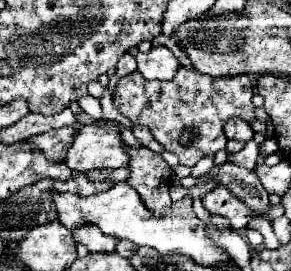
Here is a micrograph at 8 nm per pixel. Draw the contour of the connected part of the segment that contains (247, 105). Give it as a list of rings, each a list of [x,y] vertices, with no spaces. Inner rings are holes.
[[[180,67],[180,73],[172,81],[148,81],[138,71],[122,77],[112,93],[114,107],[128,117],[136,125],[146,125],[154,139],[180,157],[180,165],[194,167],[198,159],[206,155],[216,155],[218,151],[226,149],[226,135],[224,135],[224,121],[228,117],[242,117],[244,121],[254,119],[254,105],[252,105],[252,81],[248,75],[232,75],[232,77],[210,77],[196,73],[194,69]],[[186,129],[196,129],[196,139],[190,147],[178,143],[178,135]]]

